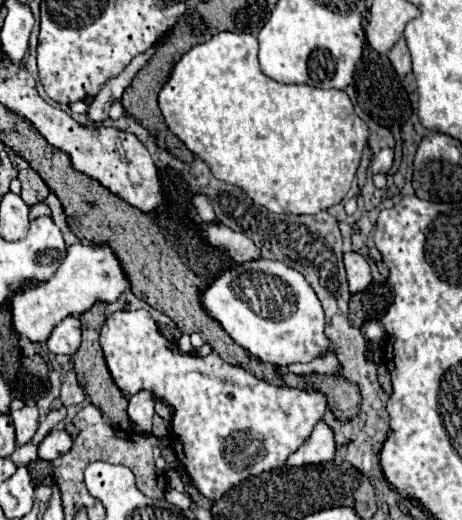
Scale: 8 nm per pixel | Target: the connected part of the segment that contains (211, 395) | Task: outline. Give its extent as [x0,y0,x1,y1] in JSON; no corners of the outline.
[102,310,326,500]

